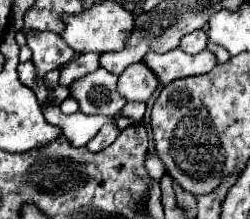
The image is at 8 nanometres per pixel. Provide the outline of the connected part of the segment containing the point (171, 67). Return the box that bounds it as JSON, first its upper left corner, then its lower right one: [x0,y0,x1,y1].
[142,48,216,86]

